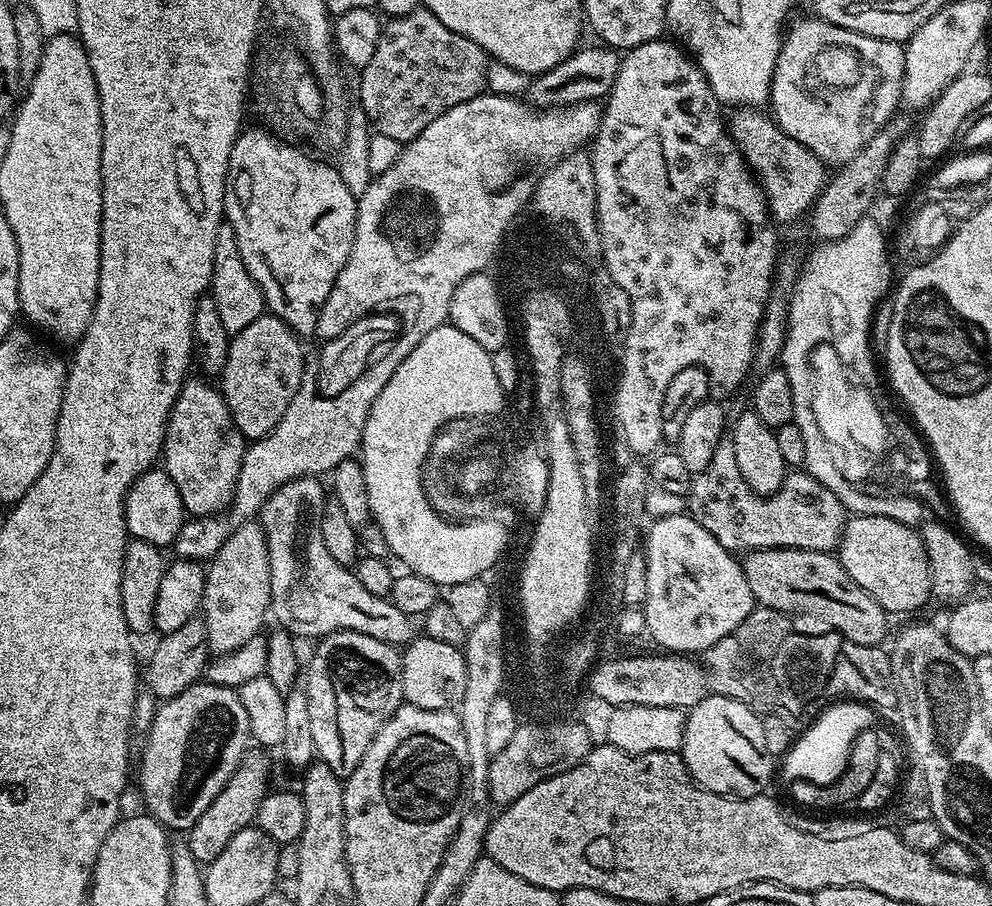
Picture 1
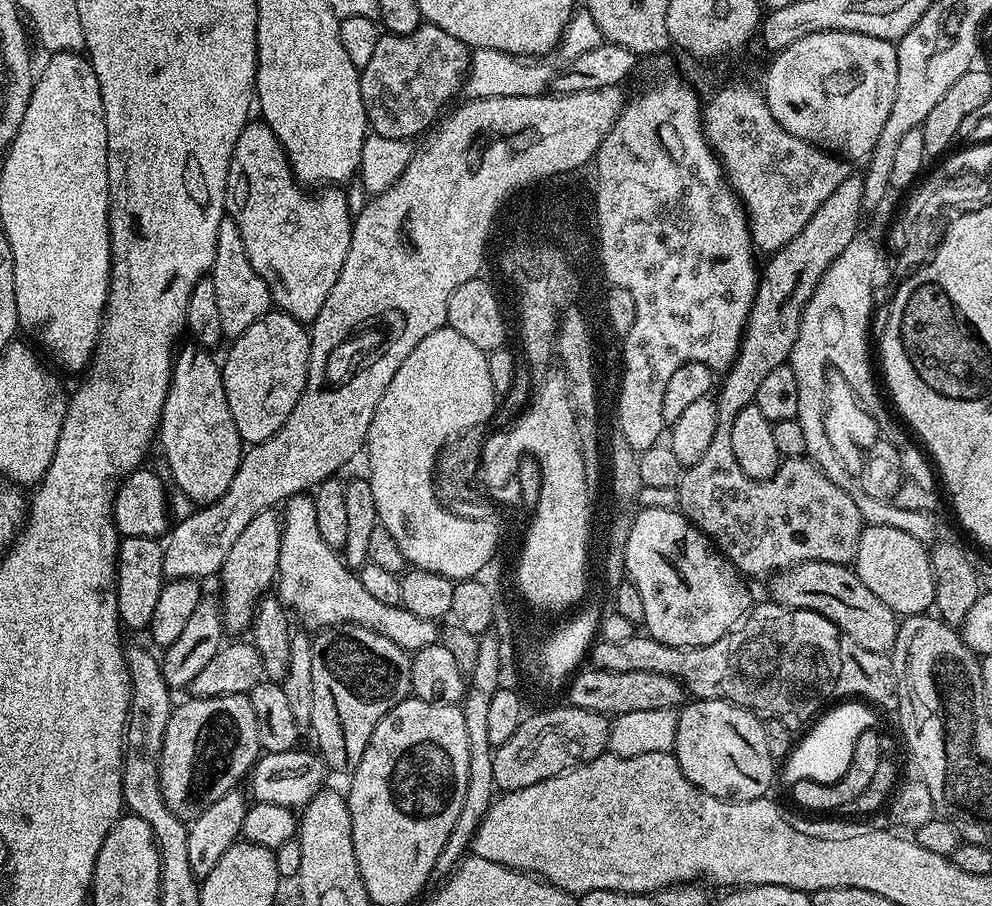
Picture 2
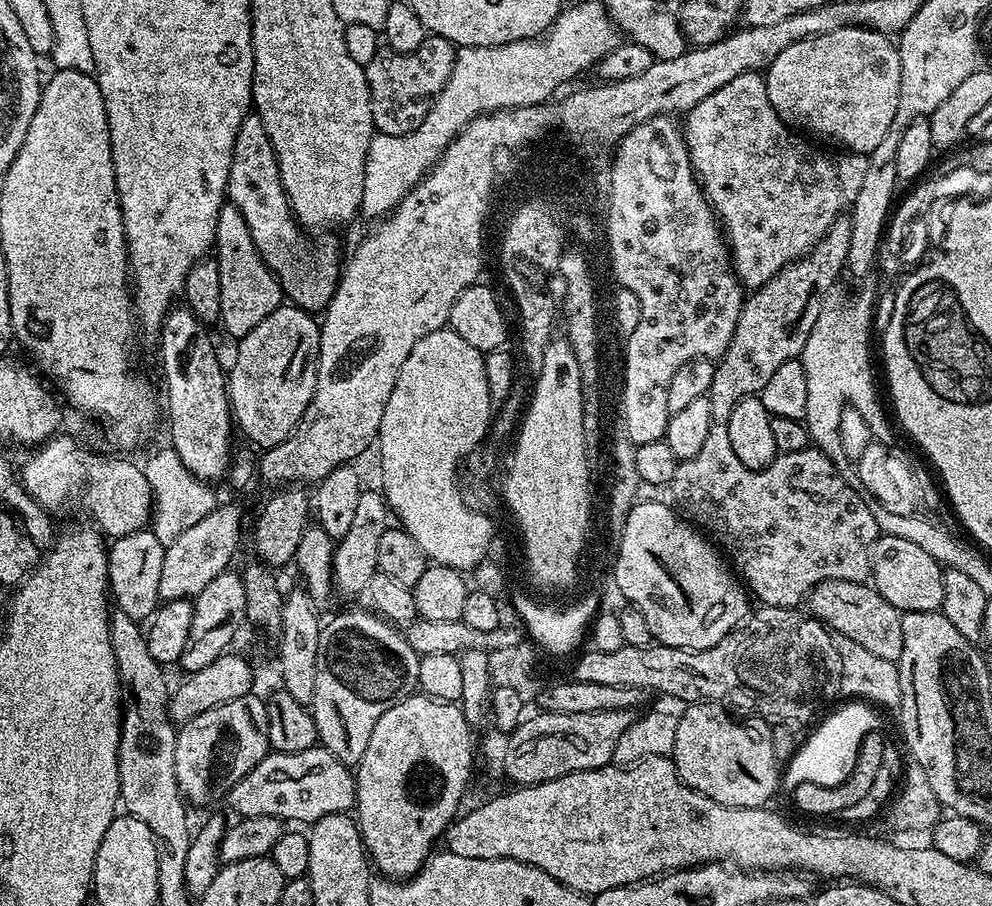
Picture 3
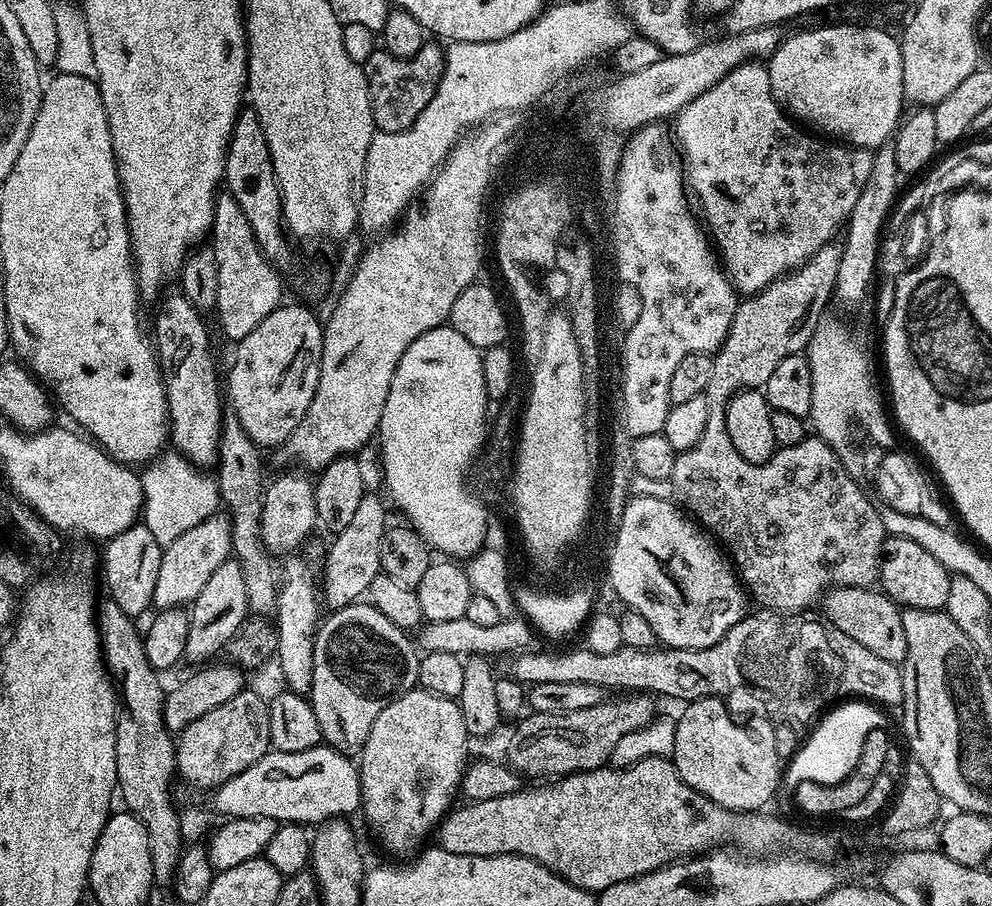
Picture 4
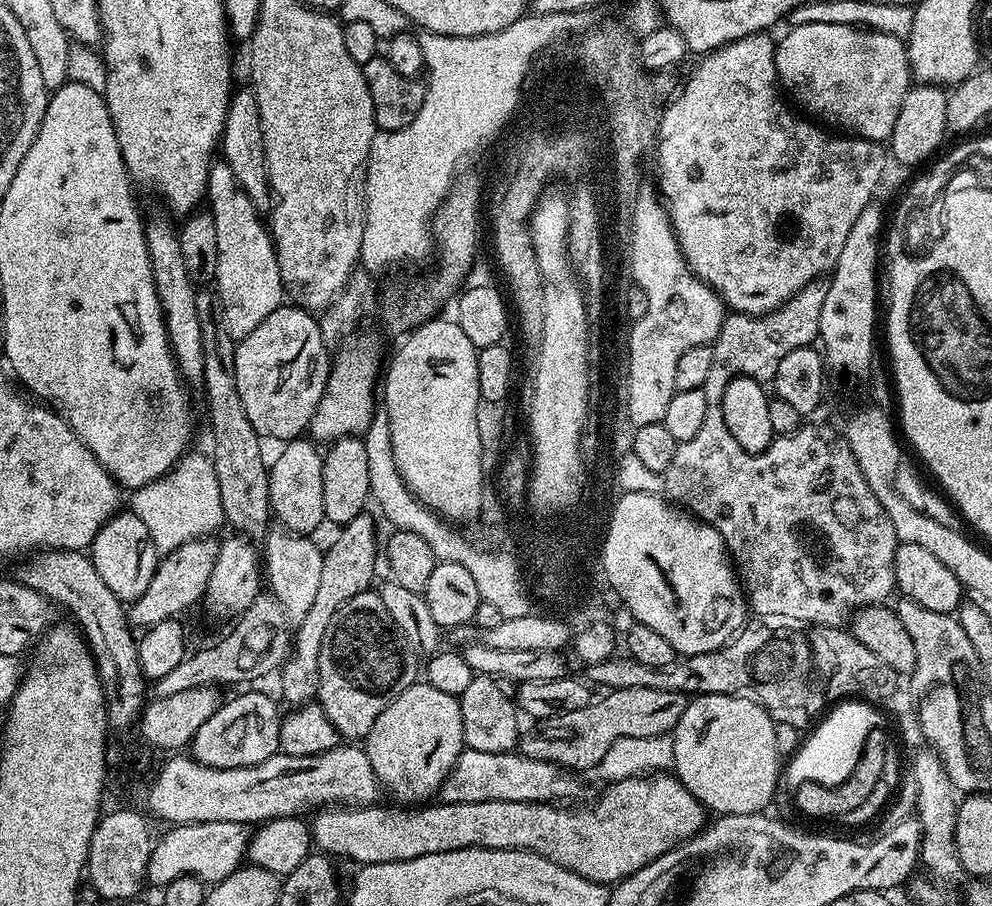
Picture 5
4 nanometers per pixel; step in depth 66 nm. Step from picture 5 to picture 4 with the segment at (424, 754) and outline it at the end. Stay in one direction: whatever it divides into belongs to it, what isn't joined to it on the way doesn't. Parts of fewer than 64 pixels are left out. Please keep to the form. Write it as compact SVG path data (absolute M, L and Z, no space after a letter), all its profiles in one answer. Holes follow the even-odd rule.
M423 690L405 692L392 700L382 714L378 714L374 726L370 726L370 738L366 738L364 747L358 753L358 767L362 786L362 816L380 831L386 843L404 848L415 836L424 836L428 831L429 835L444 819L453 807L452 795L457 795L460 779L464 776L469 759L468 743L470 737L466 722L462 722L460 705L447 696L435 696Z

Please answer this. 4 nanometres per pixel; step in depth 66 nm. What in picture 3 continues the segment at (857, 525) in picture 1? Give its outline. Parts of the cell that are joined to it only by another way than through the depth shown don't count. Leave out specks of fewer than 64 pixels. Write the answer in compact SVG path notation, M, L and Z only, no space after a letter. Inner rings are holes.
M881 535L872 549L871 583L877 594L903 614L906 612L935 612L942 602L942 566L926 550L906 542L906 538Z

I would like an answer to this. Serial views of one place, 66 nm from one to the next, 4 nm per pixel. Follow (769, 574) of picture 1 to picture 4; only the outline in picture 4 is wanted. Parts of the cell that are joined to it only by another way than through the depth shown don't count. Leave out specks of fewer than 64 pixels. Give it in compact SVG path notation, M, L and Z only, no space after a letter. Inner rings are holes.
M836 588L827 593L823 604L827 621L842 630L845 639L858 642L883 660L897 665L903 663L908 647L906 630L902 627L902 610L887 593L874 588Z

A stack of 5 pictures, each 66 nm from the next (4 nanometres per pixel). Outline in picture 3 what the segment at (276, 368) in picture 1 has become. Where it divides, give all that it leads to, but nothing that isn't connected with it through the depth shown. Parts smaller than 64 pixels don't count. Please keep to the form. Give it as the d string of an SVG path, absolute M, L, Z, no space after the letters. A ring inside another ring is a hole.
M291 302L281 303L274 314L266 314L250 334L239 337L236 357L232 368L227 369L228 402L232 406L232 418L237 429L244 431L248 440L263 450L278 446L298 426L306 406L316 389L316 363L318 362L318 342L320 326L317 317L304 308L298 308Z

